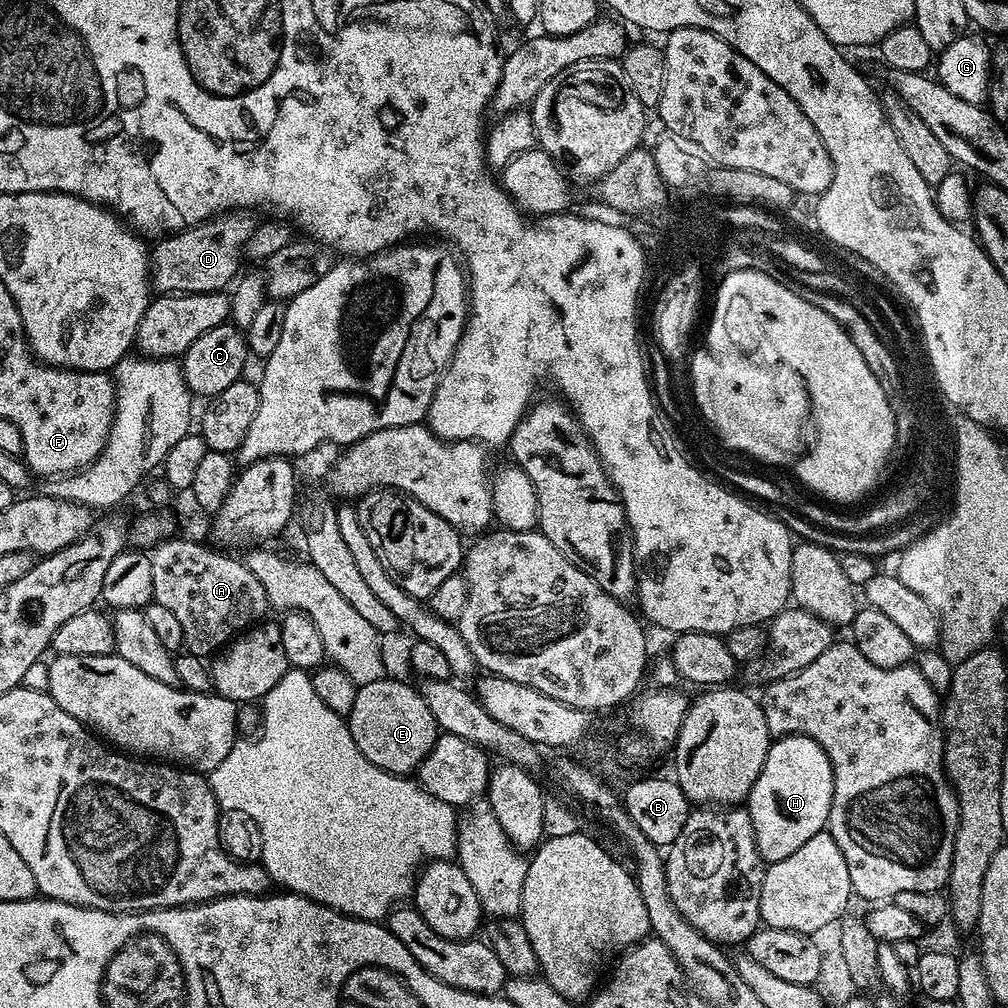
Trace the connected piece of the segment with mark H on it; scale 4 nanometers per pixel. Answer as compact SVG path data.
M781 736L773 739L768 745L766 762L762 774L754 782L752 792L746 801L750 814L750 822L754 822L754 838L758 846L758 854L768 864L782 862L782 858L790 858L798 846L802 846L814 834L825 831L830 814L830 806L834 798L834 774L830 758L809 736Z

